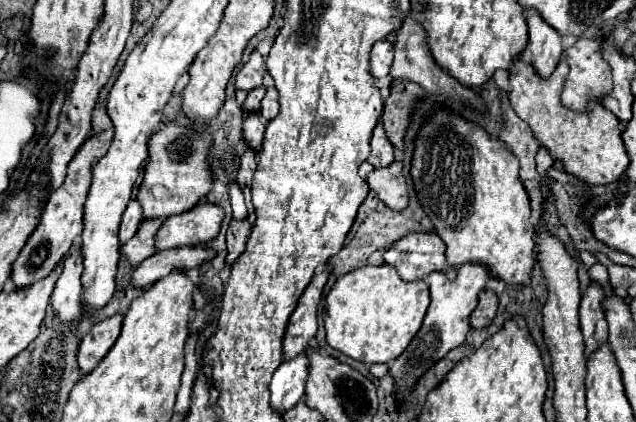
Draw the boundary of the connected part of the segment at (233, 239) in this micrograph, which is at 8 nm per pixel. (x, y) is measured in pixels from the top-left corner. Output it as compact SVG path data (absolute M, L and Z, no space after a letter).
M233 219L229 223L229 229L227 229L227 257L225 257L227 267L231 267L241 257L241 253L245 251L249 231L251 231L251 225L249 225L247 219L245 221L235 221Z

